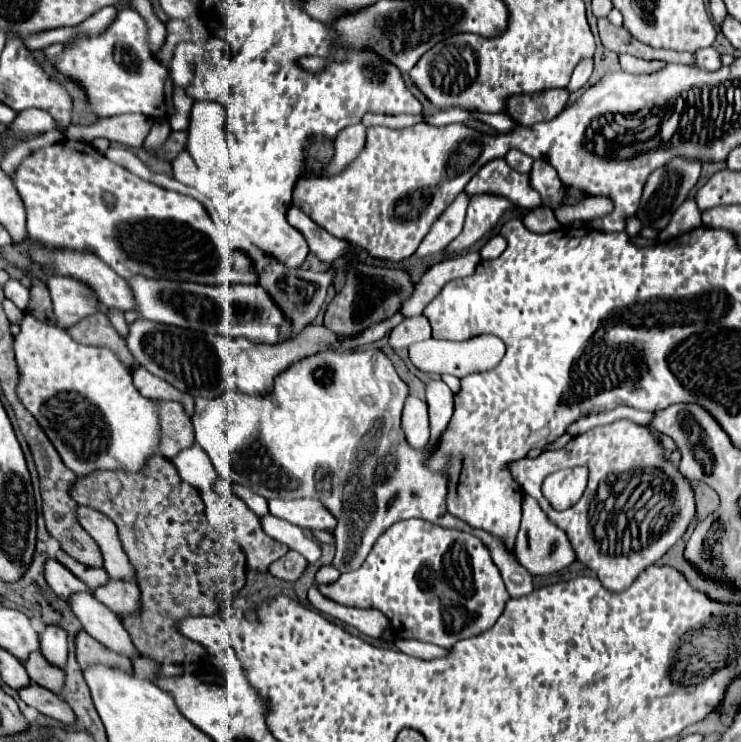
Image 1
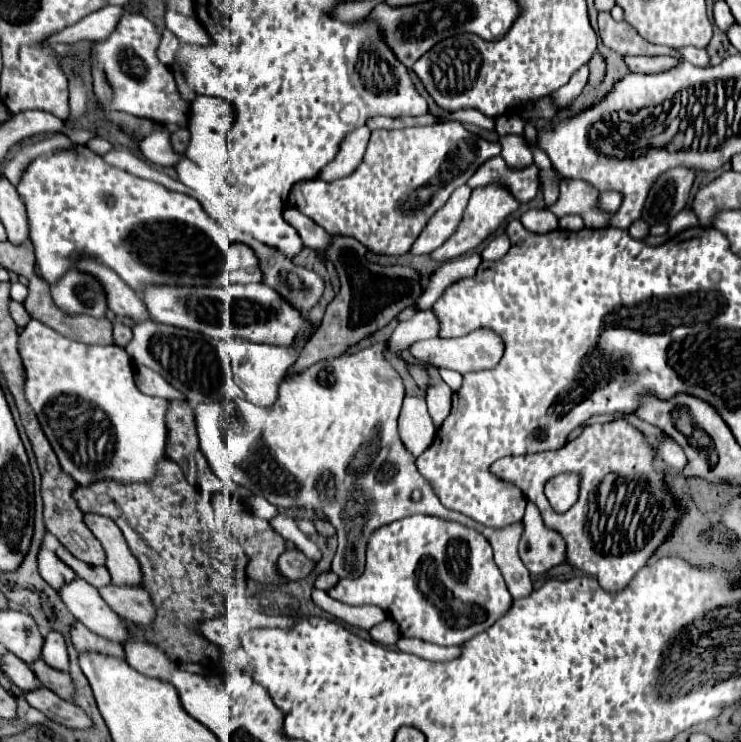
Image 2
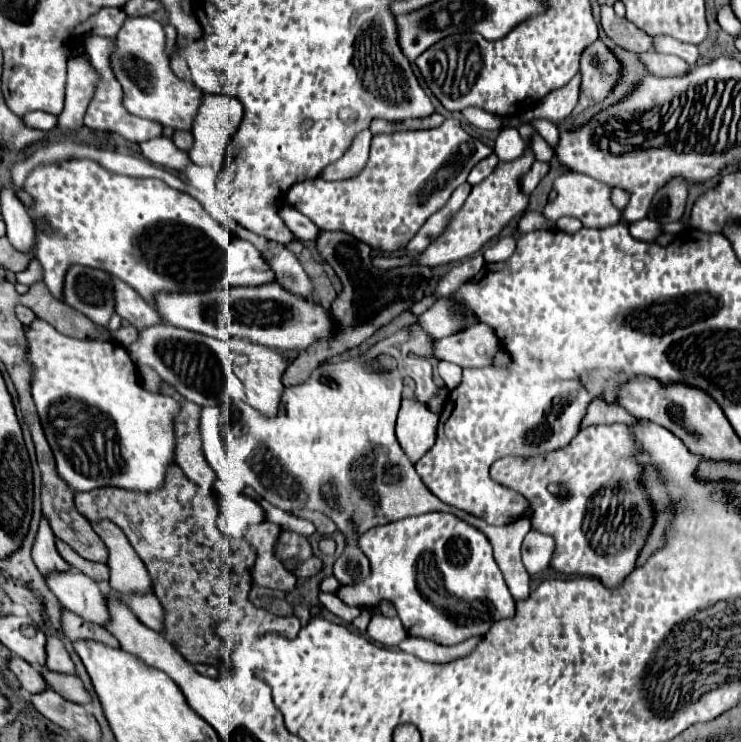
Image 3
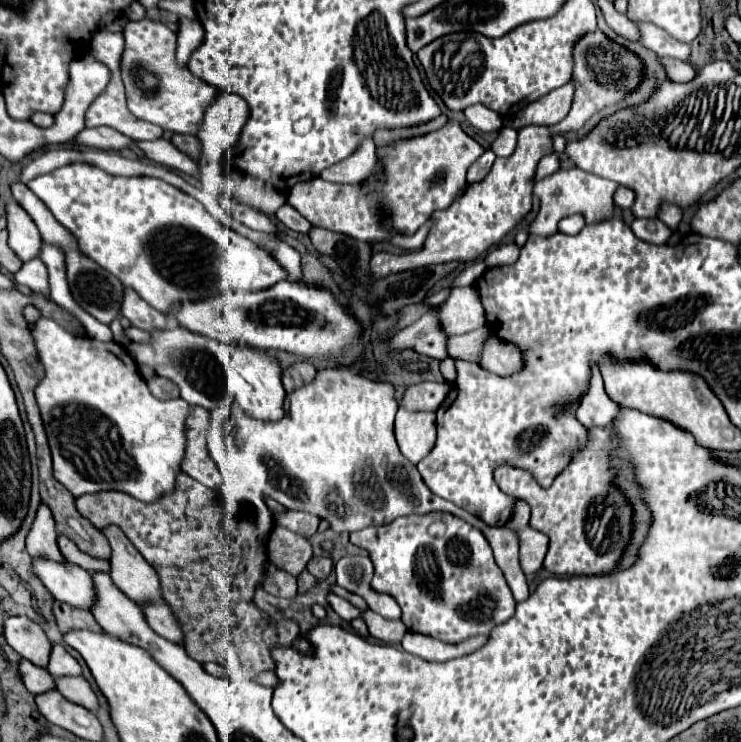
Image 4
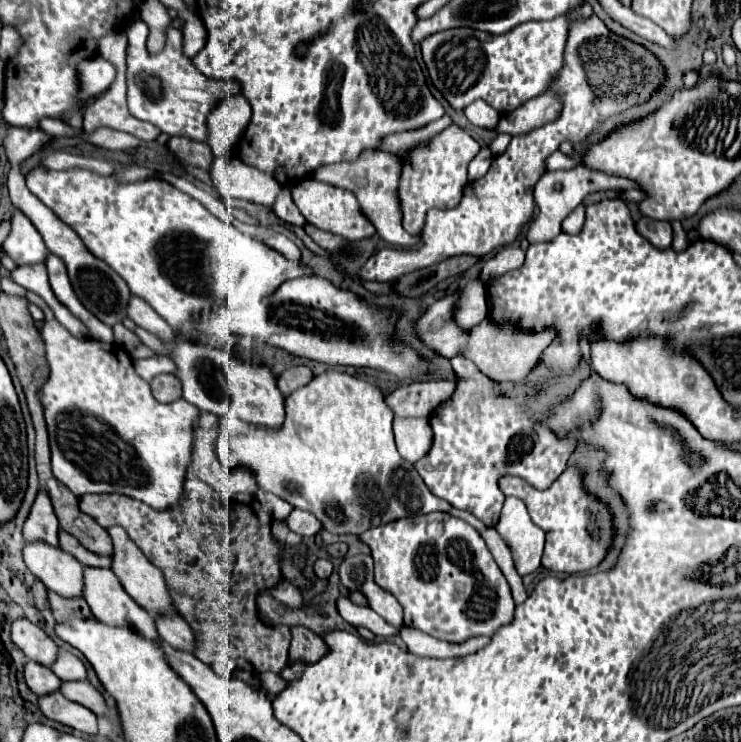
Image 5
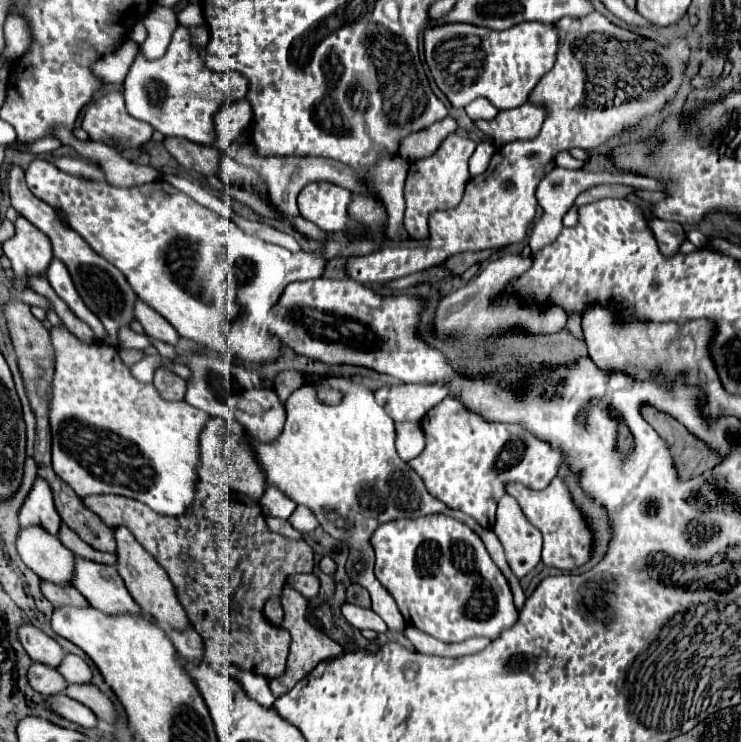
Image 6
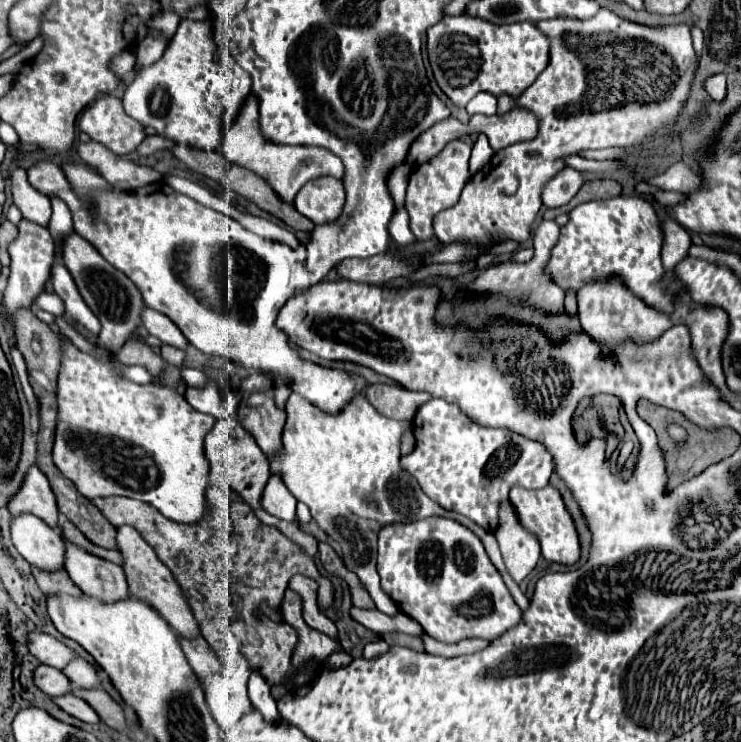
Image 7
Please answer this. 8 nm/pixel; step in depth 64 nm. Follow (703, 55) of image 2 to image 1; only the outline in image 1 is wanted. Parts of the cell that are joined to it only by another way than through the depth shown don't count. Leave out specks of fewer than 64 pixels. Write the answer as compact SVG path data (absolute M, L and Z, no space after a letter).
M704 48L702 52L696 52L696 62L700 68L704 70L718 70L722 68L722 62L720 62L720 52L714 50L714 48Z

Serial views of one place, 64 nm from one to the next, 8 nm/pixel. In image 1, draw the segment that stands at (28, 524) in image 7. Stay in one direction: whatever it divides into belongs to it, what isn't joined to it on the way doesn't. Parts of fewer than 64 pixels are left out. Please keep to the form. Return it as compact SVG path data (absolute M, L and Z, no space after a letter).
M74 594L70 608L92 638L100 640L100 644L104 644L108 650L132 660L132 652L136 652L136 648L120 618L112 610L100 604L92 594Z

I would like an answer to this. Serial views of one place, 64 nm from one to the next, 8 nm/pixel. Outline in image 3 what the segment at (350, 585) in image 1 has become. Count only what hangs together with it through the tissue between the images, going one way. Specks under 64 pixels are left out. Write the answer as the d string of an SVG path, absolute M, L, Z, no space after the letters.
M430 512L408 516L394 524L376 526L360 538L360 546L370 560L370 576L354 586L340 586L336 592L338 598L350 606L376 606L382 600L392 602L410 636L452 646L472 636L484 636L496 620L514 616L514 598L504 584L498 564L494 562L488 538L452 514Z

